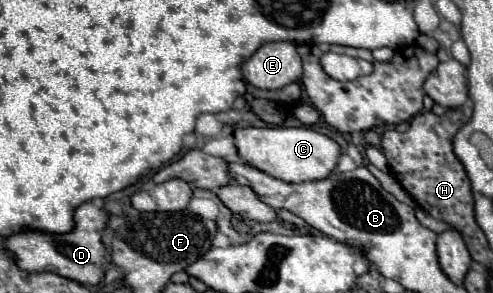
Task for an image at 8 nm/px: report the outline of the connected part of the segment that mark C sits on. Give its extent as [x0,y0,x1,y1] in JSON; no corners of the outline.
[234,127,340,182]

